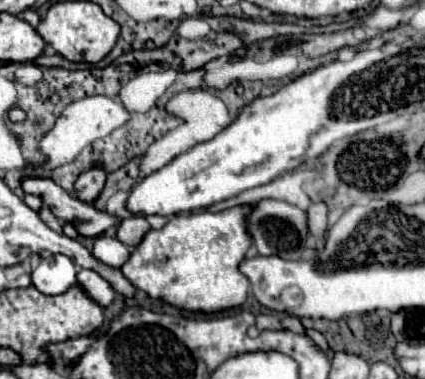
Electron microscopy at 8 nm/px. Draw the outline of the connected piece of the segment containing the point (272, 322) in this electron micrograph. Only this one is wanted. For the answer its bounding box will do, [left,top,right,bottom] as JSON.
[256,316,284,330]

